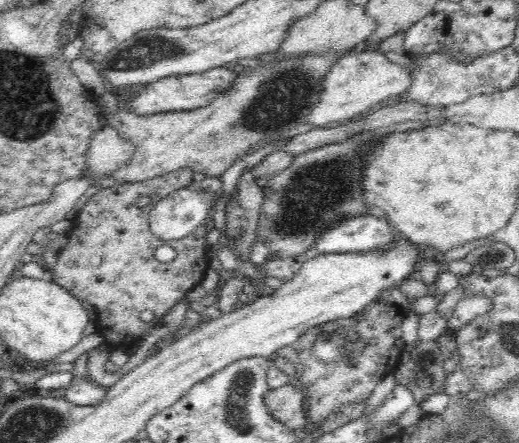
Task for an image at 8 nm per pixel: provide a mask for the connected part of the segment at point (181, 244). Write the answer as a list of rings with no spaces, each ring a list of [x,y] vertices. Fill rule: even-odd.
[[[186,166],[142,182],[122,183],[102,188],[87,198],[80,212],[71,215],[71,226],[67,230],[68,242],[58,252],[58,261],[53,266],[52,276],[56,284],[72,293],[78,300],[86,300],[96,308],[96,316],[99,318],[96,332],[105,338],[113,350],[122,349],[130,352],[130,349],[137,346],[138,340],[146,334],[146,330],[154,328],[159,318],[170,312],[170,306],[180,302],[205,278],[210,264],[207,254],[210,247],[206,244],[208,232],[204,225],[196,227],[194,232],[176,241],[154,237],[149,227],[149,214],[152,208],[168,194],[193,183],[193,173],[193,170]],[[142,195],[150,196],[151,203],[140,208],[136,205],[136,200]],[[164,244],[172,246],[178,253],[174,261],[166,264],[159,262],[154,256],[156,248]],[[144,310],[152,310],[154,313],[152,321],[145,322],[140,318]]]

